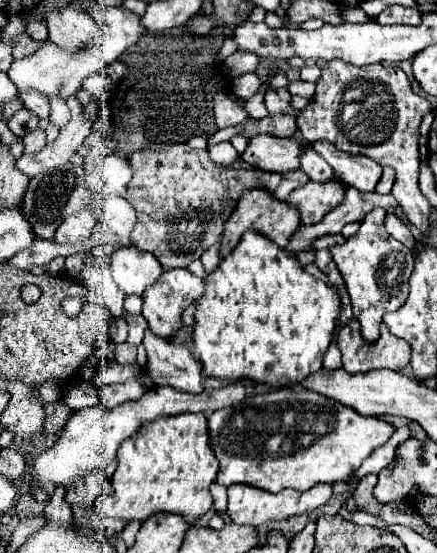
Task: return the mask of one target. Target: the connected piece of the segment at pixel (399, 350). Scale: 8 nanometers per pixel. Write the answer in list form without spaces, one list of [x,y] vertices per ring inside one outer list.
[[[356,319],[338,333],[338,349],[342,353],[342,367],[348,373],[366,373],[372,369],[402,371],[410,363],[410,345],[404,339],[394,337],[382,325],[382,337],[368,345],[360,335]]]

